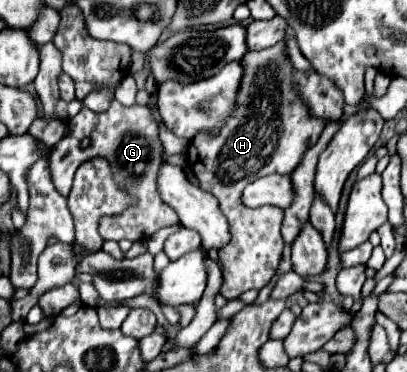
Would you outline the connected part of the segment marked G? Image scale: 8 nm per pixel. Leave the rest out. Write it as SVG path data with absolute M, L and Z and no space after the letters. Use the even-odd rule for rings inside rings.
M82 106L82 110L68 120L66 136L52 148L50 156L50 168L52 168L52 180L56 190L62 196L70 194L74 172L80 165L89 159L101 156L106 158L114 170L116 184L126 190L130 196L136 198L136 204L128 206L118 216L104 216L99 221L100 236L104 240L116 240L128 238L132 242L148 240L154 232L166 226L174 226L178 222L176 212L160 198L156 178L158 170L164 158L164 148L158 136L158 124L146 106L110 106L110 110L98 114ZM90 138L90 146L82 148L82 140Z

